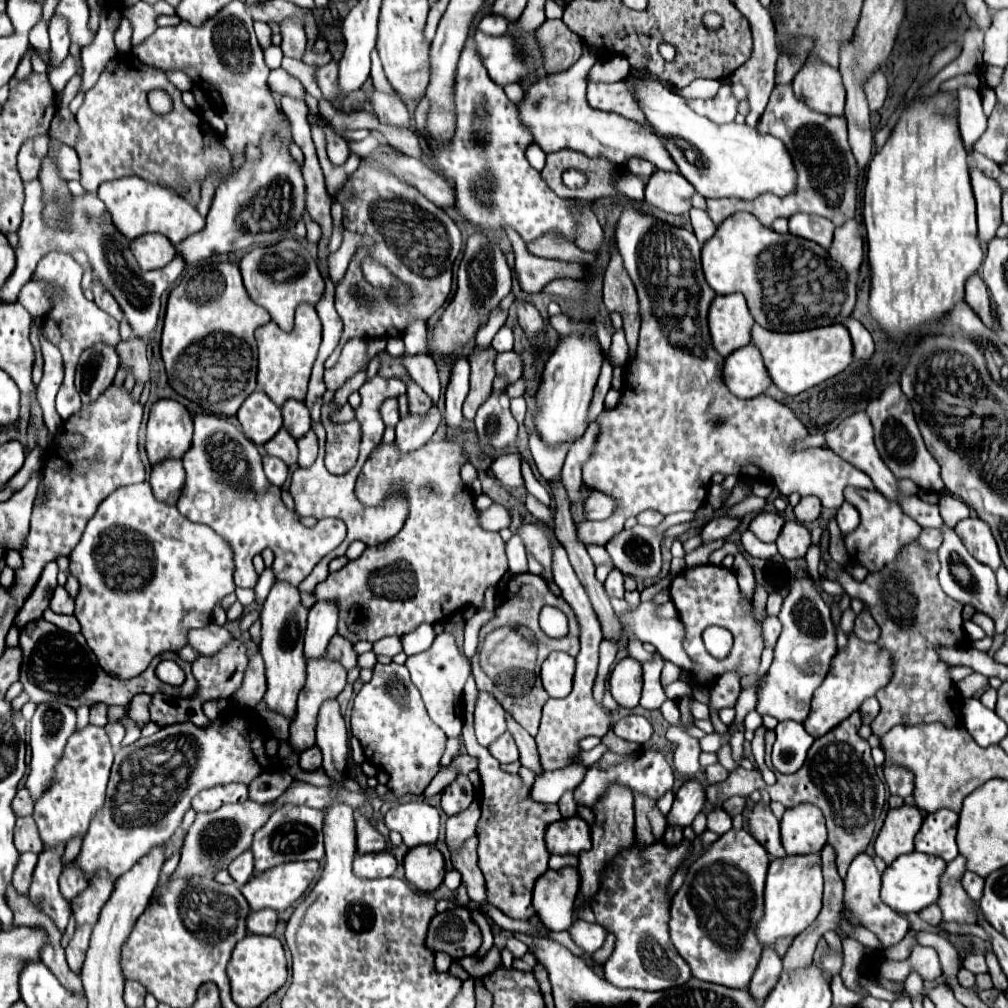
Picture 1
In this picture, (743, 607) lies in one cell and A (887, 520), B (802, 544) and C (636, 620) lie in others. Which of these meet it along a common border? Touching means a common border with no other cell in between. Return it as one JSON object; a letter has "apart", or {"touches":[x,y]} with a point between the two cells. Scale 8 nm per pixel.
{"A":"apart","B":"apart","C":{"touches":[682,644]}}

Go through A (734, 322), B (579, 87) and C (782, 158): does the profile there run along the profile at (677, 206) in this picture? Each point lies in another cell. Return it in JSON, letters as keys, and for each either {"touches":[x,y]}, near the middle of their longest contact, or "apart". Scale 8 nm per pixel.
{"A":"apart","B":{"touches":[666,170]},"C":{"touches":[688,180]}}

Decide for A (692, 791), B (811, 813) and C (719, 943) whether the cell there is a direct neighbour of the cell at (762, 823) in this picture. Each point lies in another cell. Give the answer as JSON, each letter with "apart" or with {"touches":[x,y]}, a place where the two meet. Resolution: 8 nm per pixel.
{"A":"apart","B":{"touches":[780,838]},"C":{"touches":[760,844]}}

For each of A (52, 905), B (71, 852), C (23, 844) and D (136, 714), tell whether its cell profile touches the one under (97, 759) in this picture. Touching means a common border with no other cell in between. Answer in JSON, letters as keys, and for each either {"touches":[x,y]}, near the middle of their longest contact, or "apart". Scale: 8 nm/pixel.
{"A":{"touches":[54,846]},"B":{"touches":[73,837]},"C":{"touches":[38,830]},"D":"apart"}

